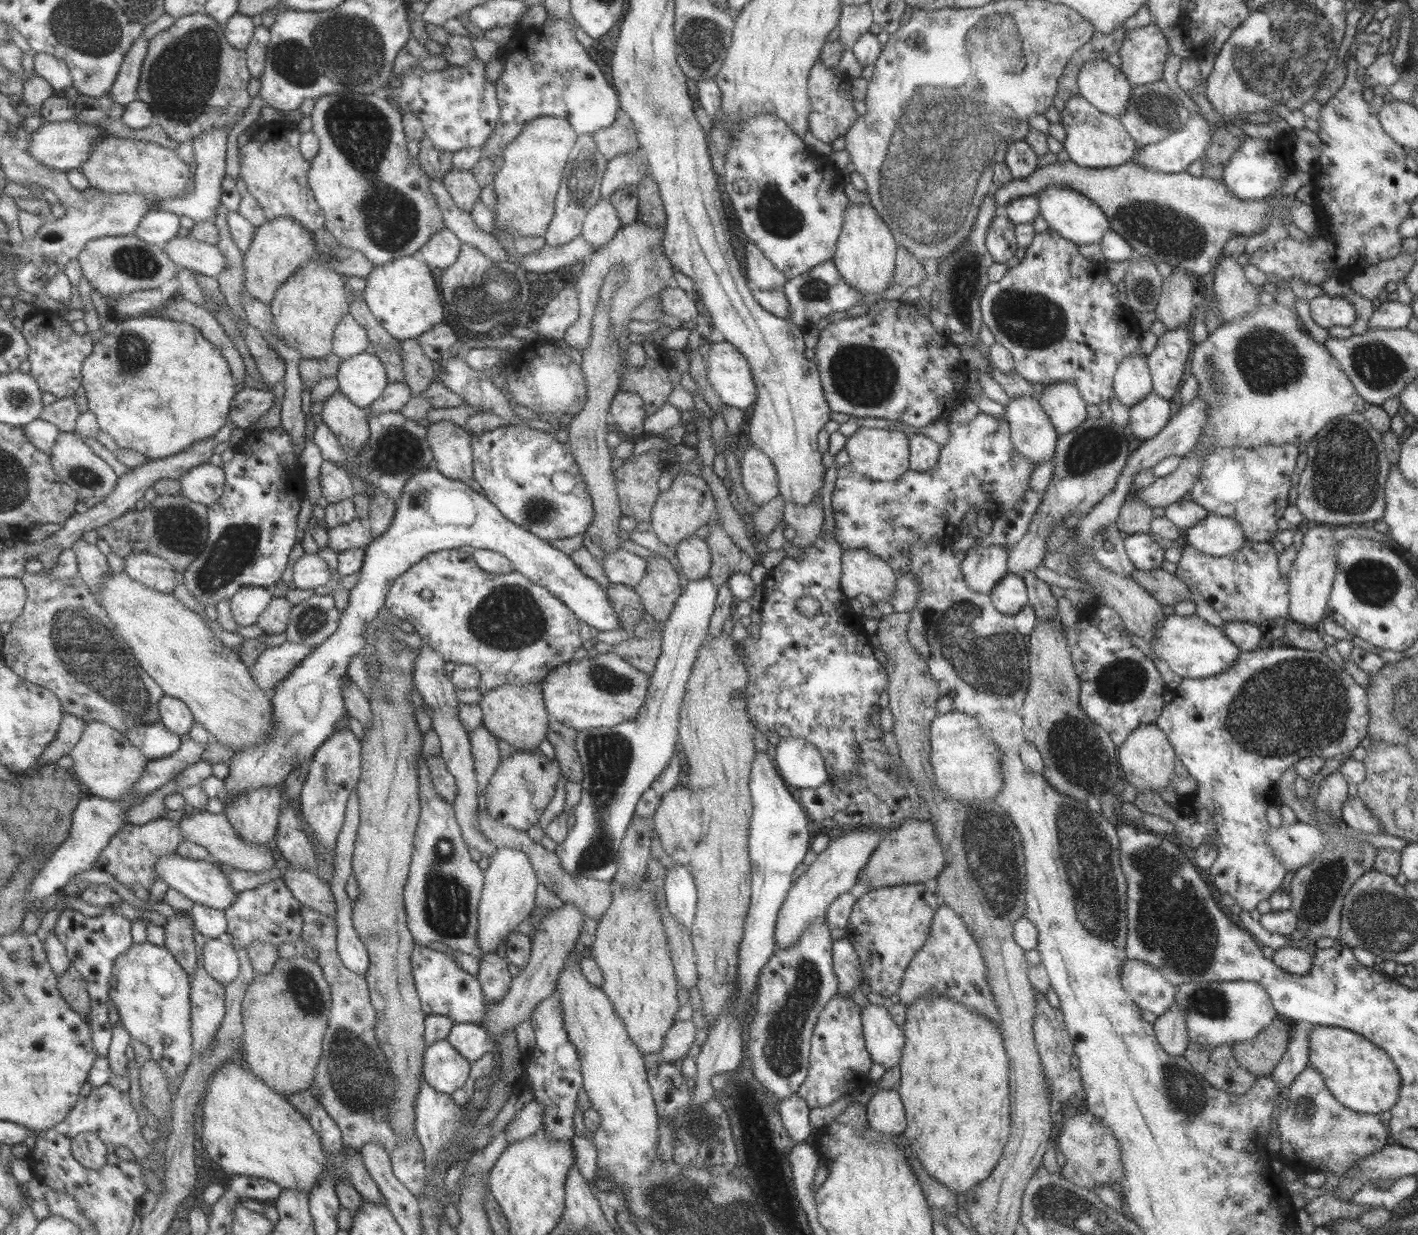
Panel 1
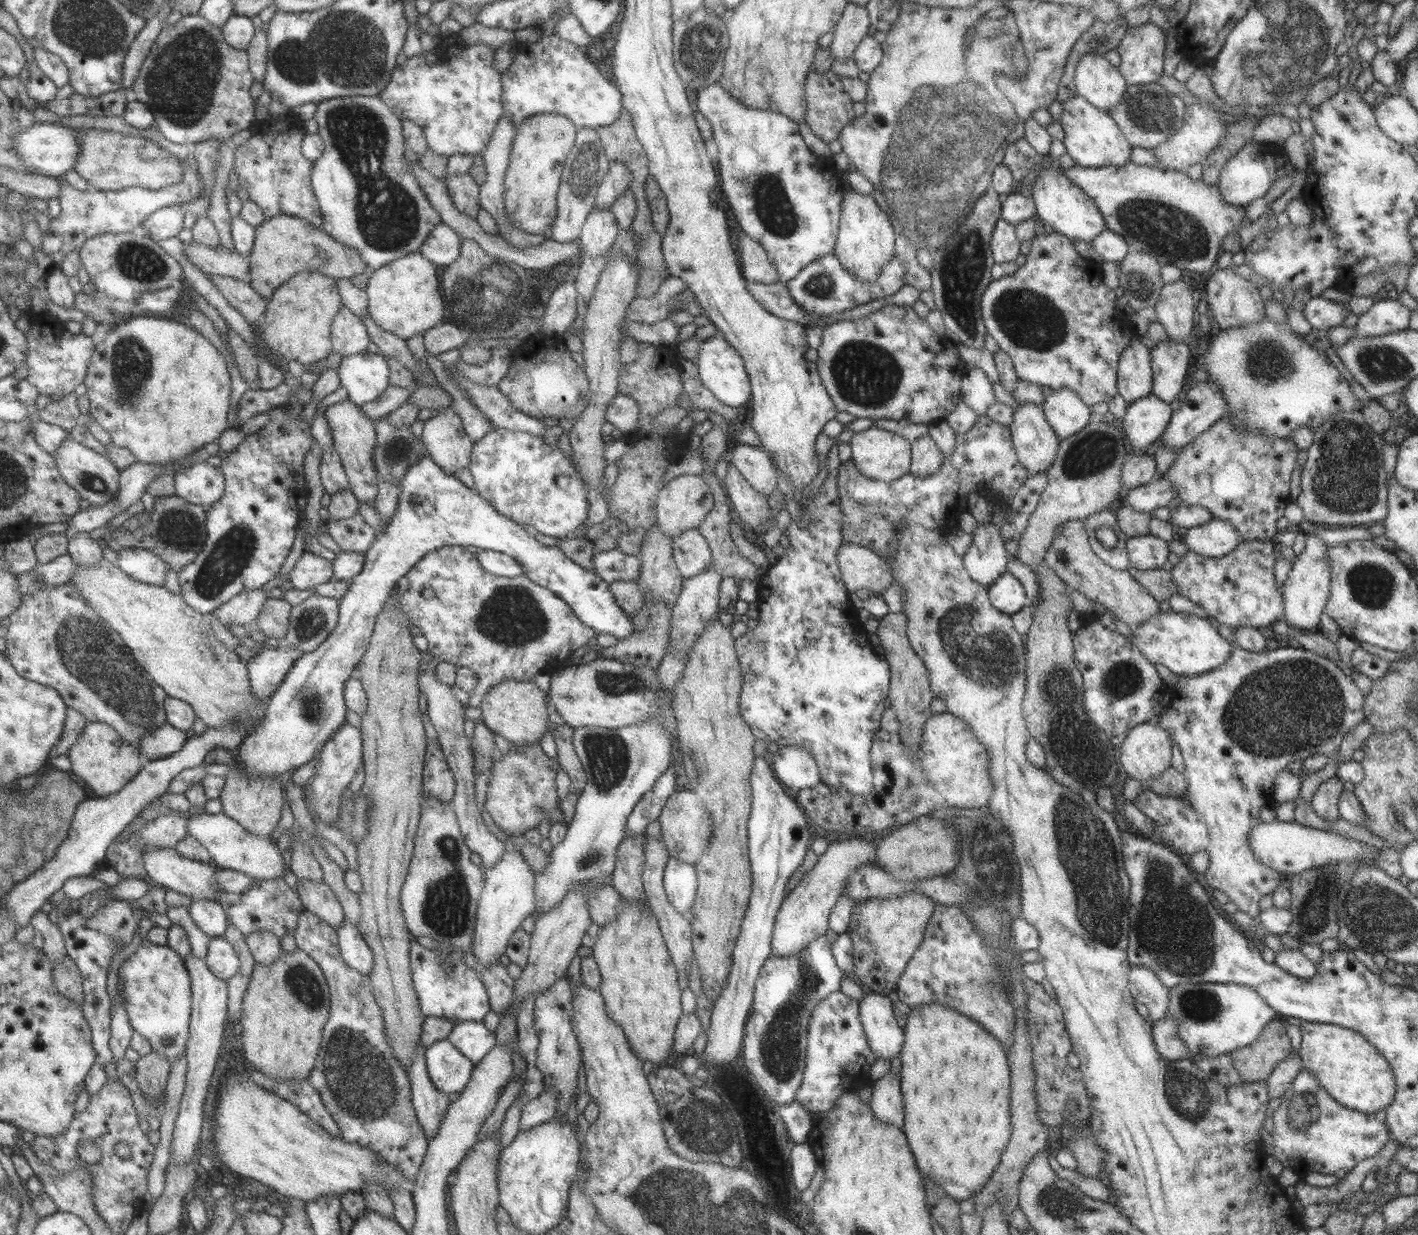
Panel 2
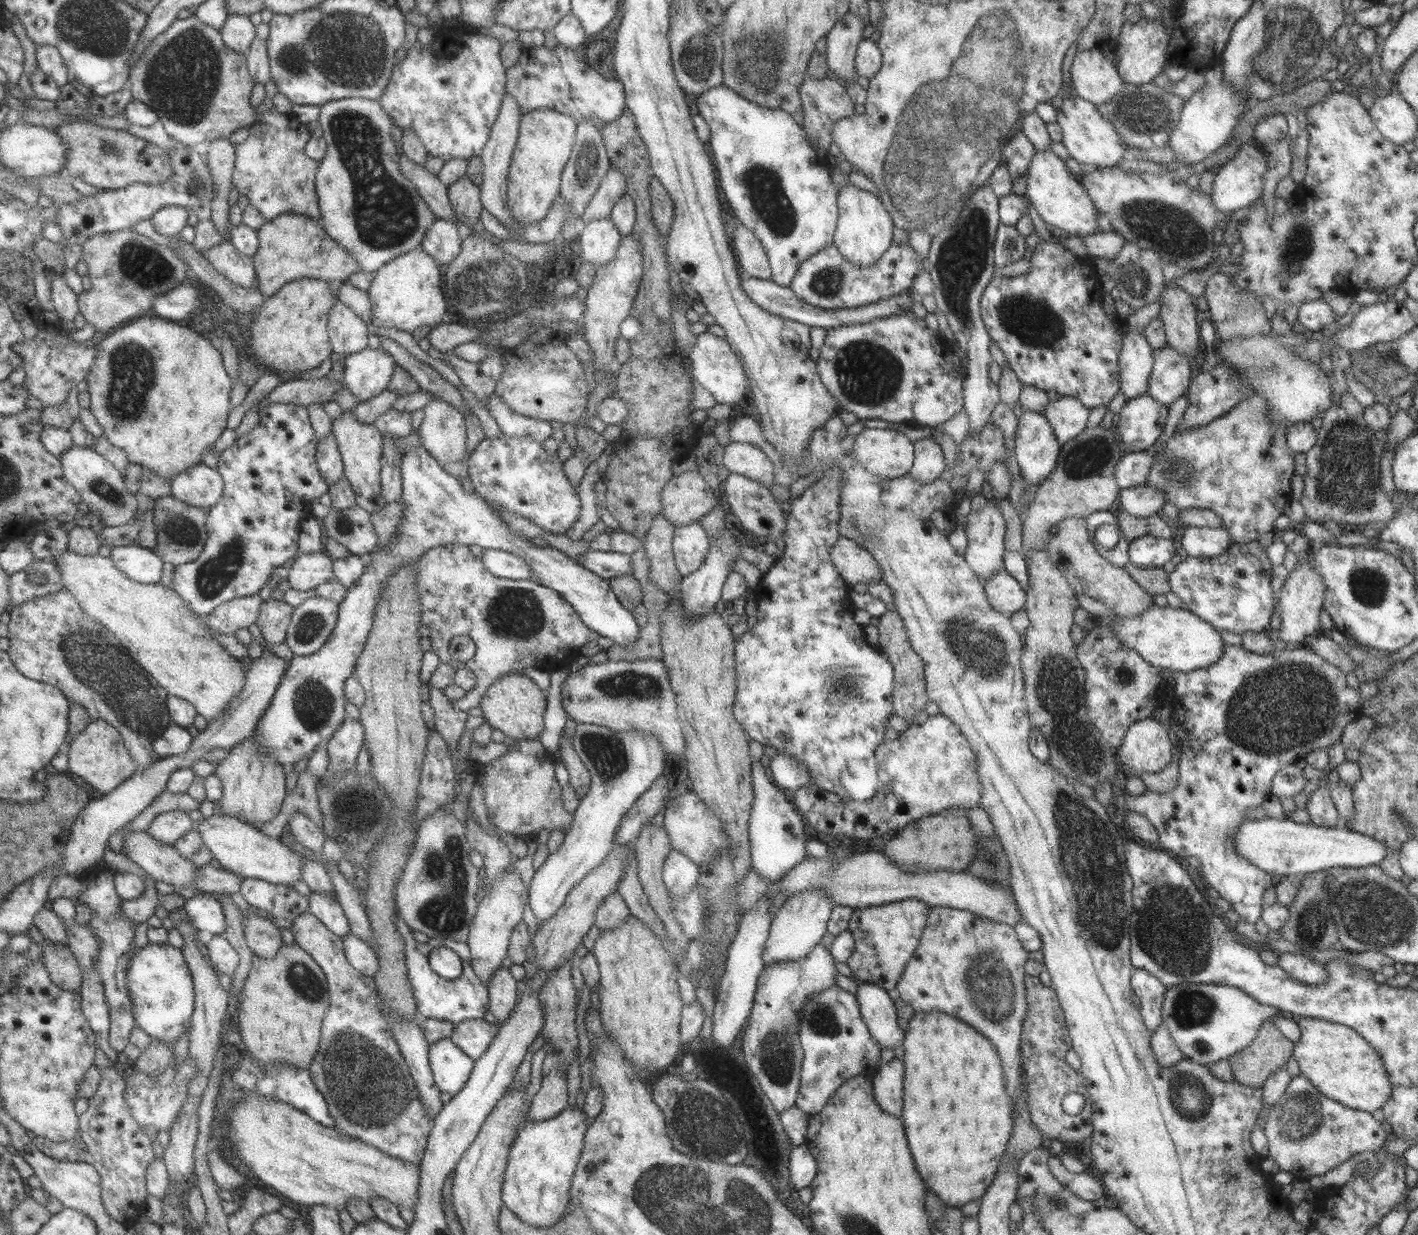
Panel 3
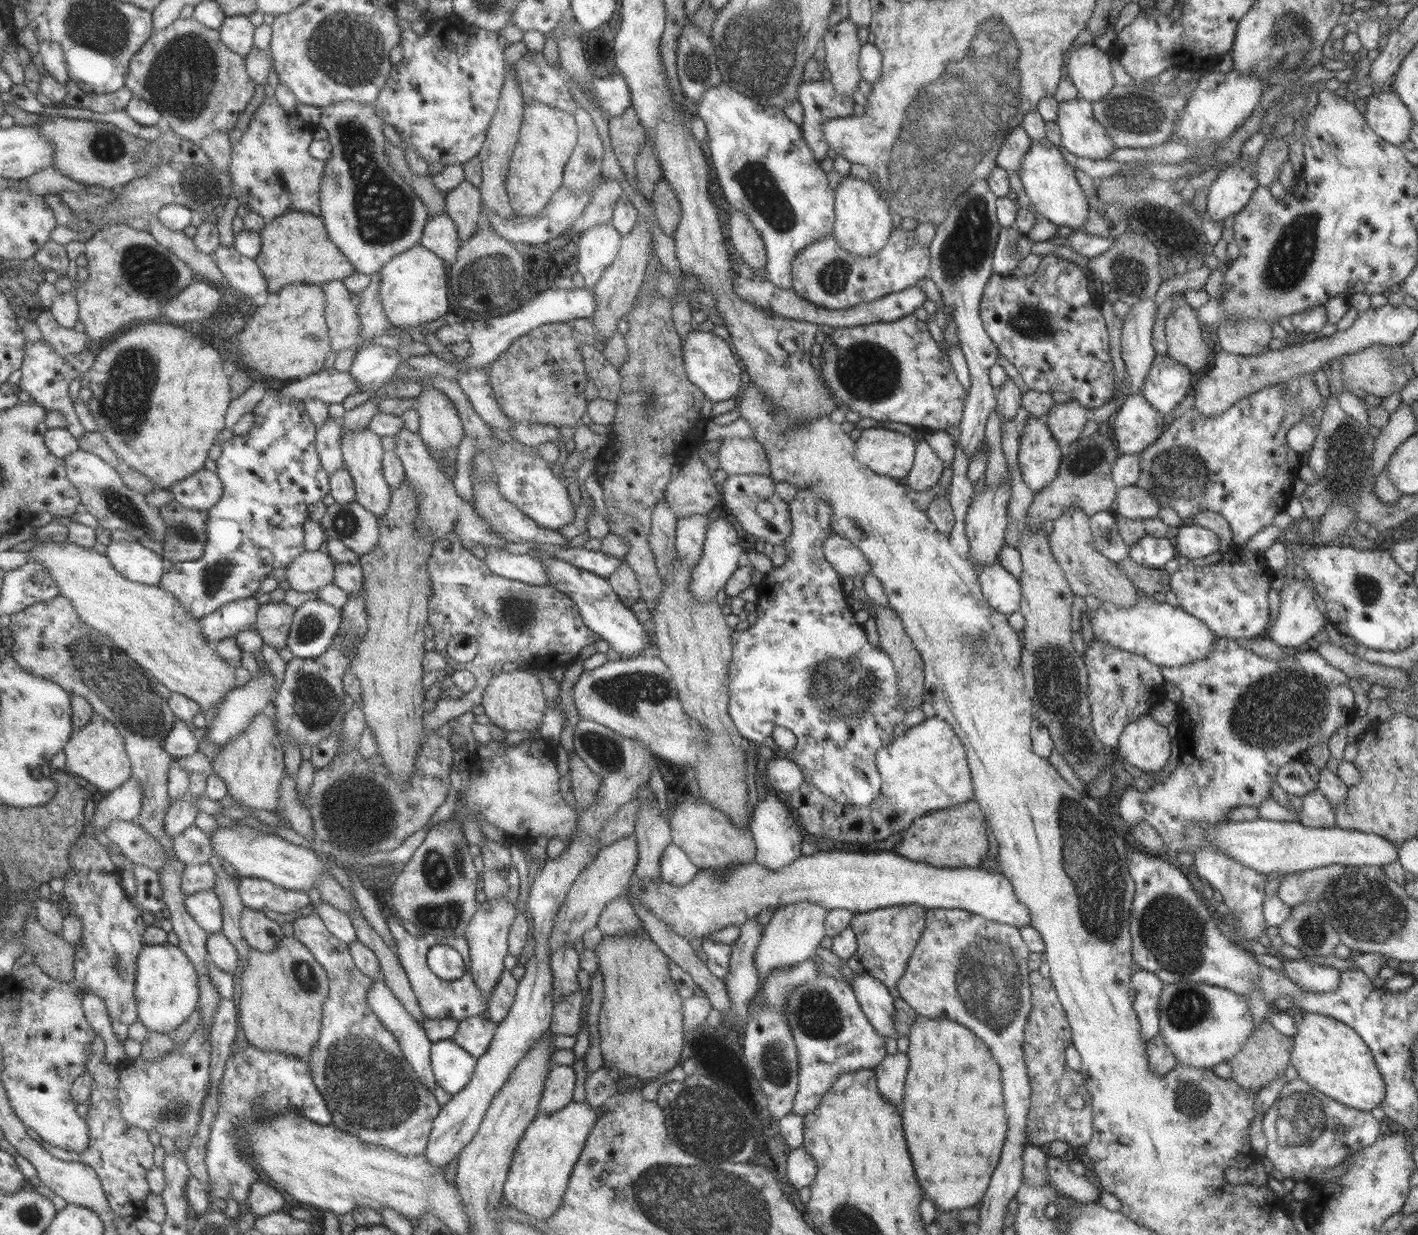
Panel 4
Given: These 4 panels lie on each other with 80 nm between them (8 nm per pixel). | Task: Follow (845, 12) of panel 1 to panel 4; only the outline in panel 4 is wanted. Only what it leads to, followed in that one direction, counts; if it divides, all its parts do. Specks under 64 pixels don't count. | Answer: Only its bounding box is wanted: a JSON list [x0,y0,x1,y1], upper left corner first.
[822,18,862,97]

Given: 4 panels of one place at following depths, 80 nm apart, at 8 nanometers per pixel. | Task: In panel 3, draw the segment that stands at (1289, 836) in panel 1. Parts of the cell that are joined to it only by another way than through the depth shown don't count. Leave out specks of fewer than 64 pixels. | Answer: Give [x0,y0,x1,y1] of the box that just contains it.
[1234,817,1389,878]

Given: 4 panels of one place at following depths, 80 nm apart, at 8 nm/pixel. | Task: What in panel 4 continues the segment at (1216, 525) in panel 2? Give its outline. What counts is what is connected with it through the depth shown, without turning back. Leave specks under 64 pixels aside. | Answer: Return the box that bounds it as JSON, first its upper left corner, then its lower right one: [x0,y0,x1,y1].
[1175,523,1220,559]

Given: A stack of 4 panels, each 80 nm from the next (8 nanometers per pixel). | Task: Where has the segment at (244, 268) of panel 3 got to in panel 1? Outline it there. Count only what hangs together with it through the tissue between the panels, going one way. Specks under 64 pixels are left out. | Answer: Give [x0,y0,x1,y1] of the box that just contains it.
[161,235,225,277]

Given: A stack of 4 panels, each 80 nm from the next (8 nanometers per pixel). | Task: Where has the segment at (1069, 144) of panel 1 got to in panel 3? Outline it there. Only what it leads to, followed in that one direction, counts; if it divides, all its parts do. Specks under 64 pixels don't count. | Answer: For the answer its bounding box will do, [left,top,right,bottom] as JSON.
[1056,95,1126,169]

